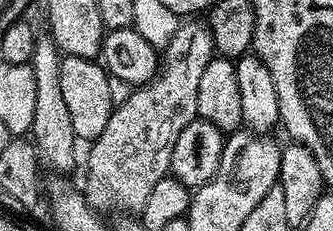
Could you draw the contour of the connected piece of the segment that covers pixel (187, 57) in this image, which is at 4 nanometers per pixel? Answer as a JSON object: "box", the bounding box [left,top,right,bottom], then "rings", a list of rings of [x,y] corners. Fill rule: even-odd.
{"box":[83,17,215,213],"rings":[[[193,17],[188,21],[182,22],[178,26],[175,37],[171,37],[171,41],[163,49],[163,54],[159,59],[159,70],[157,76],[149,83],[142,83],[136,89],[130,90],[126,94],[124,101],[114,106],[111,113],[111,121],[107,121],[103,133],[99,133],[97,139],[92,140],[89,151],[89,168],[85,171],[85,188],[83,194],[85,200],[89,202],[90,207],[98,213],[106,213],[105,211],[117,211],[116,213],[140,213],[143,205],[147,205],[147,196],[151,194],[151,189],[155,189],[155,185],[159,185],[159,181],[163,181],[170,174],[169,166],[171,165],[171,153],[175,149],[175,141],[179,141],[179,133],[183,133],[183,129],[187,129],[187,125],[191,125],[193,119],[198,118],[197,102],[199,101],[199,81],[203,77],[203,69],[207,69],[207,61],[215,58],[215,48],[213,38],[209,32],[208,22],[202,21],[200,18]]]}

